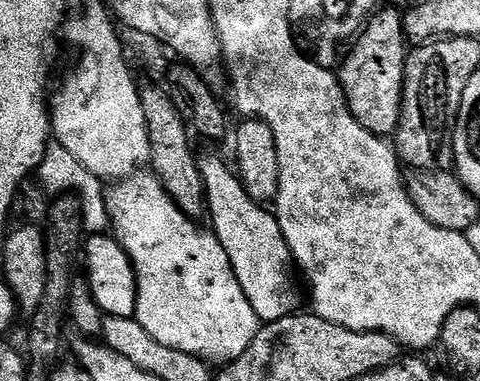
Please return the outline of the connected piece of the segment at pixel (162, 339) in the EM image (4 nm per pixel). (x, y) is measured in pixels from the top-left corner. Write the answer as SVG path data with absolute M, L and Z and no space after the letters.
M153 173L130 175L112 184L113 192L106 194L109 207L111 231L121 247L129 254L137 270L137 313L136 320L159 345L191 353L206 361L228 365L238 359L257 336L259 320L250 310L247 293L233 272L233 265L212 230L205 231L177 208L172 196Z

